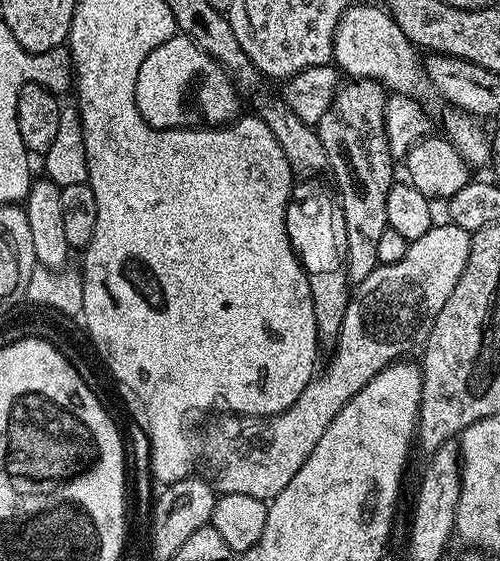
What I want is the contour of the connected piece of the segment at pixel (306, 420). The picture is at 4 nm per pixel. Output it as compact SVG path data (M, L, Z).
M449 222L435 223L426 234L410 241L408 254L400 258L400 262L379 264L364 282L360 282L352 292L348 302L348 310L344 310L344 326L340 326L340 334L334 342L330 365L319 371L313 380L304 386L300 398L288 410L275 416L244 416L241 414L225 414L210 428L206 436L206 448L210 453L206 456L206 464L210 467L208 479L215 489L222 494L248 494L252 498L260 498L267 502L275 500L296 478L296 470L308 462L308 454L316 450L316 442L324 435L324 430L332 426L332 418L340 414L340 410L352 399L380 370L405 357L414 347L425 345L428 334L434 325L436 314L444 310L444 302L448 302L448 294L456 290L456 282L460 282L460 274L464 274L464 266L470 253L471 233L460 226Z

